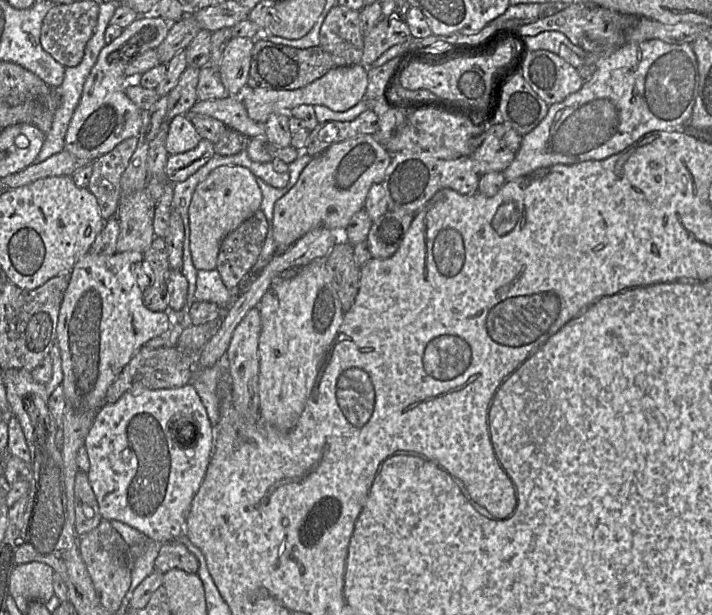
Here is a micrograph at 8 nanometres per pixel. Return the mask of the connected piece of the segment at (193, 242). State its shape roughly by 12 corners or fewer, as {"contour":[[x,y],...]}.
{"contour":[[222,165],[189,205],[197,270],[217,266],[224,237],[260,209],[244,166]]}

